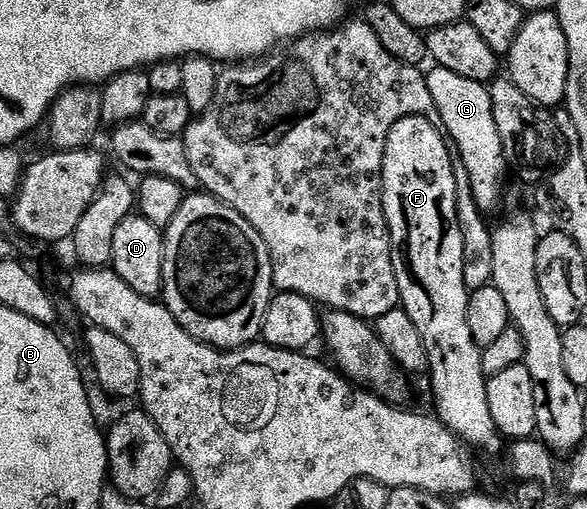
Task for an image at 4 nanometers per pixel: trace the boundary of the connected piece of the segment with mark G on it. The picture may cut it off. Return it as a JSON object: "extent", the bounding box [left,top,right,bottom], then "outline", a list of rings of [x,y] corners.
{"extent":[427,67,506,211],"outline":[[[439,67],[427,70],[430,95],[434,95],[434,107],[442,115],[442,129],[448,141],[458,143],[462,151],[462,163],[466,163],[466,175],[470,175],[470,187],[474,191],[474,203],[482,211],[489,211],[496,205],[496,196],[500,193],[500,180],[506,174],[504,148],[494,123],[494,111],[488,94],[489,86],[474,83],[474,79],[462,79],[454,71]]]}

